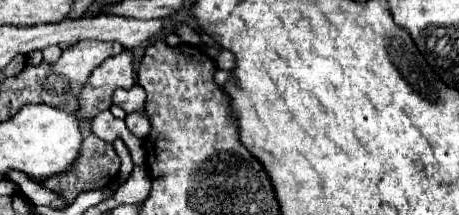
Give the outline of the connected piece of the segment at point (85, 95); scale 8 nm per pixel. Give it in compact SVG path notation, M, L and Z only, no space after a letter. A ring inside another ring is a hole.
M123 50L119 56L107 58L91 72L89 80L83 84L79 92L77 110L73 112L73 116L79 122L95 118L99 112L111 108L113 92L117 88L129 90L133 84L135 84L133 54Z

